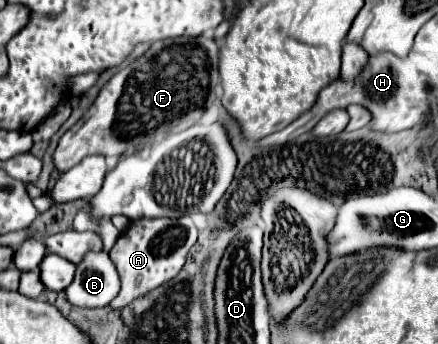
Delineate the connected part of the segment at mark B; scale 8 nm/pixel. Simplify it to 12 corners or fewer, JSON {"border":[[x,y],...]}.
{"border":[[88,251],[66,287],[76,307],[106,307],[120,279],[106,251]]}

